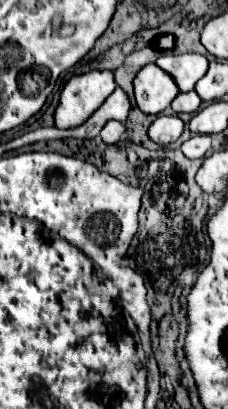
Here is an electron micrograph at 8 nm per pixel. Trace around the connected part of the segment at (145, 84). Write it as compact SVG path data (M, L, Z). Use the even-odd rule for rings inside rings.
M146 64L134 78L136 106L144 114L160 114L178 94L178 86L156 64Z

